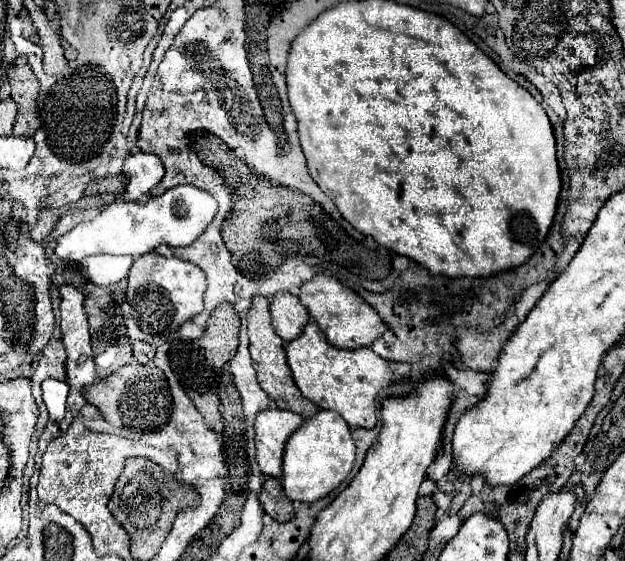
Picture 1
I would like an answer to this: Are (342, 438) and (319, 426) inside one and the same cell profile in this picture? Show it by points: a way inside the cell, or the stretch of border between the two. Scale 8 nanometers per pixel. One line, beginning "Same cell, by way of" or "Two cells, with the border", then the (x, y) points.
Same cell, by way of (334, 428)

